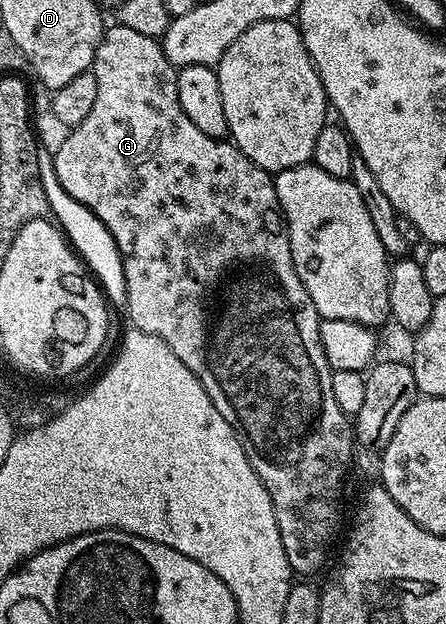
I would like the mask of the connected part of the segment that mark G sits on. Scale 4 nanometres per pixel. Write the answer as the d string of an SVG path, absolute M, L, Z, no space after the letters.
M117 23L111 25L111 29L109 26L103 32L94 52L92 71L96 75L96 103L84 118L84 123L69 130L58 149L53 150L56 179L60 179L64 191L88 207L88 211L92 211L112 235L122 257L126 284L124 313L130 316L129 324L168 343L172 355L176 355L176 359L180 359L180 363L184 363L184 367L188 367L188 371L200 379L216 411L228 419L228 423L245 442L248 463L252 463L274 504L276 527L280 527L280 543L284 543L284 555L288 555L291 570L295 574L318 573L326 565L330 544L342 521L342 484L356 457L356 434L351 418L340 411L340 403L336 403L336 395L332 395L332 370L320 343L320 318L292 263L290 237L286 233L282 209L278 205L274 177L265 169L256 167L256 163L252 163L252 159L245 157L229 140L204 135L204 131L200 131L200 127L194 126L192 119L184 115L184 107L180 107L178 98L178 69L164 55L159 38L140 35L140 31L132 31Z

